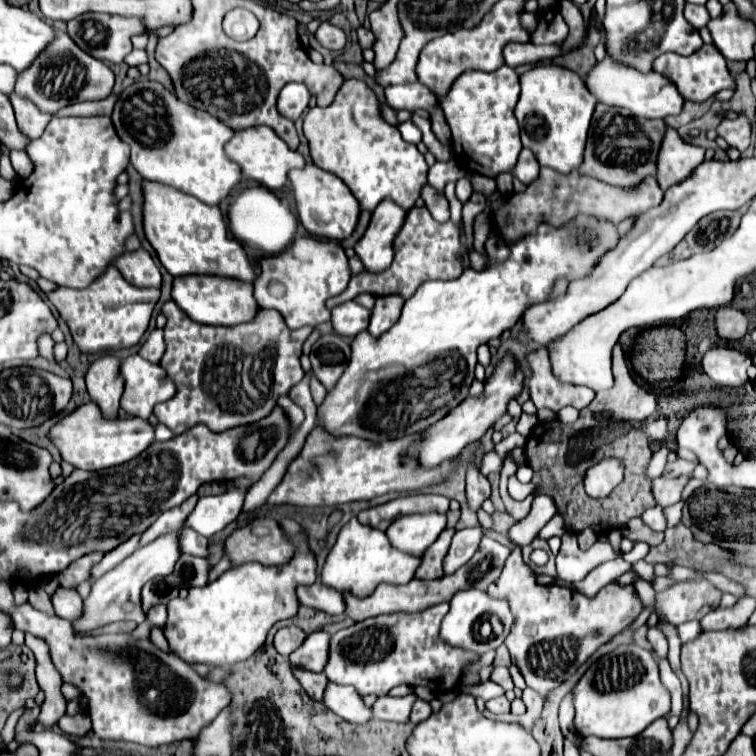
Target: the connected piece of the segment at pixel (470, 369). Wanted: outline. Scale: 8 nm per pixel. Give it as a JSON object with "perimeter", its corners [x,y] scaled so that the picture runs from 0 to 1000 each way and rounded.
{"perimeter":[[[763,286],[739,302],[716,296],[713,304],[671,320],[676,331],[673,341],[665,347],[647,344],[647,352],[636,360],[618,354],[602,370],[567,370],[557,376],[549,392],[536,399],[528,426],[504,450],[493,450],[488,439],[478,439],[478,444],[467,450],[467,476],[462,476],[462,487],[446,505],[446,513],[440,513],[422,537],[419,550],[440,577],[472,577],[491,585],[533,579],[565,569],[620,524],[620,513],[628,503],[631,460],[636,455],[676,437],[702,405],[724,399],[739,368],[750,373],[774,368],[816,320],[816,296],[784,286]]]}

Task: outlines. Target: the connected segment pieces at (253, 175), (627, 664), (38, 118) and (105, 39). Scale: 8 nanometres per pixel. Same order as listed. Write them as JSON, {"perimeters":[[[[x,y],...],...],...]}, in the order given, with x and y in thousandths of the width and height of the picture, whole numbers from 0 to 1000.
{"perimeters":[[[[327,169],[324,175],[311,175],[308,185],[298,193],[298,201],[306,206],[308,214],[313,214],[321,225],[321,233],[329,238],[337,238],[348,243],[356,251],[372,251],[382,243],[382,225],[388,222],[403,222],[403,209],[382,198],[382,193],[358,172],[358,169]]],[[[840,852],[819,854],[779,881],[758,910],[761,963],[769,974],[829,976],[848,971],[861,955],[880,947],[888,934],[885,913],[872,899],[866,868]]],[[[15,122],[12,124],[12,132],[17,138],[17,146],[20,146],[20,156],[22,156],[22,164],[28,169],[28,175],[36,175],[36,180],[41,185],[52,183],[60,172],[60,167],[65,164],[67,159],[67,151],[60,151],[54,148],[41,132],[25,127],[22,122]]],[[[115,16],[115,19],[107,19],[89,29],[89,45],[104,63],[110,63],[115,71],[126,74],[128,79],[142,79],[149,85],[160,82],[173,69],[171,50],[176,45],[187,45],[187,42],[192,42],[192,37],[184,26],[147,21],[147,19],[131,19],[131,16]]]]}

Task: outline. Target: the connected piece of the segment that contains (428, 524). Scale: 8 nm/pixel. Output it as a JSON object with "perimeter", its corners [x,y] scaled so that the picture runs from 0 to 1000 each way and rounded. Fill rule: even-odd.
{"perimeter":[[[581,677],[541,680],[525,685],[512,701],[512,709],[522,725],[554,735],[578,714],[589,696],[591,696],[589,680]]]}

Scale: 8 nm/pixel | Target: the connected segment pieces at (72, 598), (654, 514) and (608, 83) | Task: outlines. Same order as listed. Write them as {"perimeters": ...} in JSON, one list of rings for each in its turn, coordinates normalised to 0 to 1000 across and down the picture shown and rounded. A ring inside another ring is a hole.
{"perimeters":[[[[78,778],[70,791],[70,804],[73,804],[73,812],[78,817],[86,817],[91,823],[102,820],[104,817],[104,810],[110,810],[110,794],[107,788],[99,783],[99,780],[89,780],[89,778]]],[[[872,669],[858,672],[858,675],[848,683],[848,688],[853,690],[853,696],[858,696],[858,698],[866,701],[866,704],[877,704],[877,701],[881,701],[881,687],[880,683],[877,683],[877,675],[874,675]]],[[[800,77],[798,82],[787,85],[787,90],[776,98],[774,108],[776,108],[776,116],[782,119],[782,124],[787,124],[787,130],[792,135],[806,138],[806,140],[829,143],[840,153],[882,156],[882,153],[896,153],[903,148],[906,130],[901,127],[901,122],[885,103],[880,103],[869,95],[851,98],[851,95],[843,95],[840,90],[821,90],[821,85],[811,85],[811,79]]]]}

